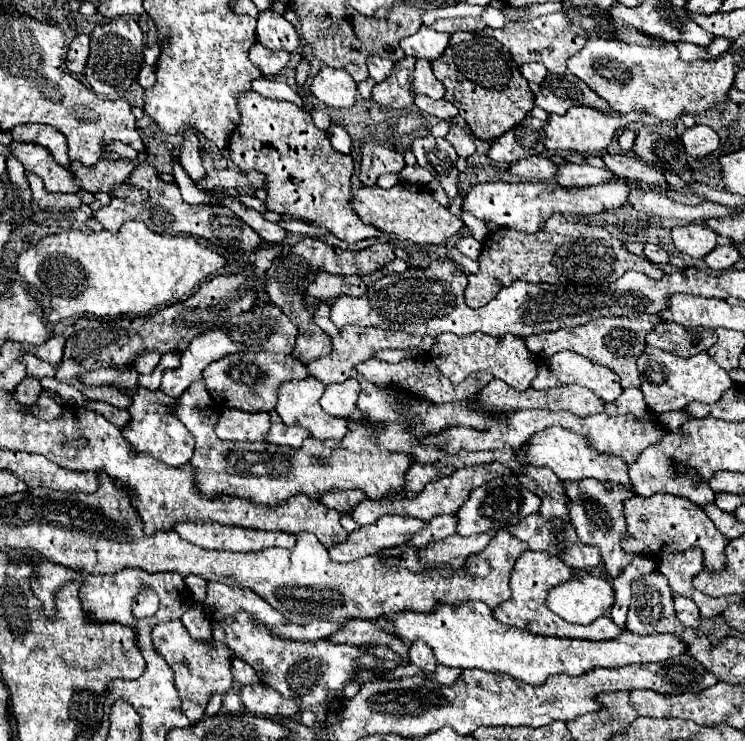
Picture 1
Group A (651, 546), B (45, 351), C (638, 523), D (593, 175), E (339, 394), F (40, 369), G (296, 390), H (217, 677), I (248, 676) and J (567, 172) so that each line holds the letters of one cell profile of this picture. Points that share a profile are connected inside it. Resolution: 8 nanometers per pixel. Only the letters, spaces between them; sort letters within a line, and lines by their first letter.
A C
B
D J
E
F
G
H
I

